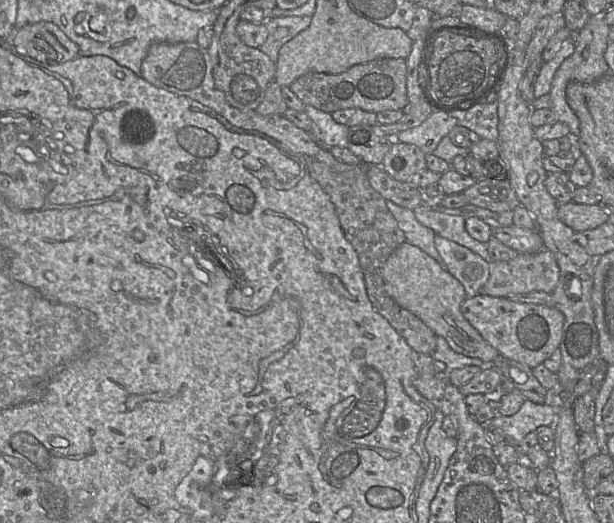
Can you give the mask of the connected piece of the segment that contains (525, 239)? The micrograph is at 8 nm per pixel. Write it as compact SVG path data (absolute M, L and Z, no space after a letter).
M514 224L492 229L492 236L519 253L535 253L545 249L539 232L517 227Z

